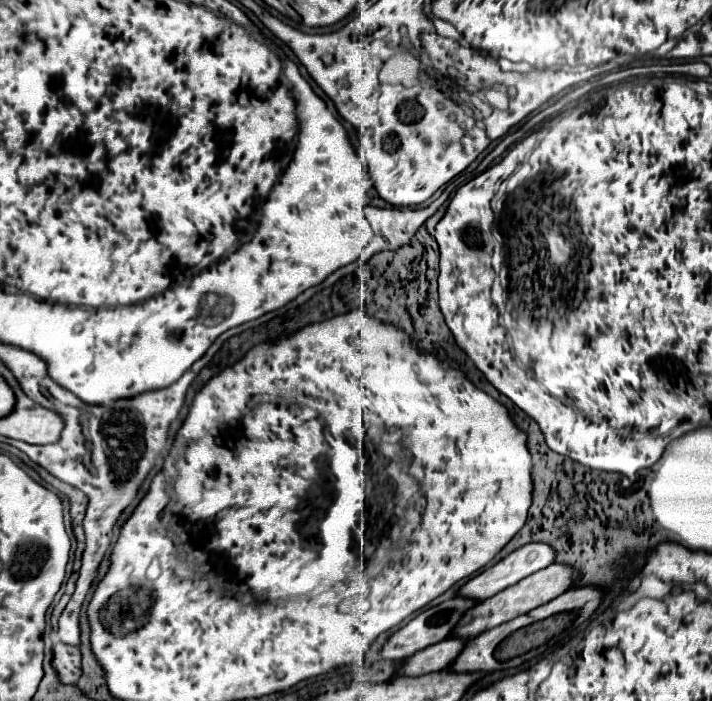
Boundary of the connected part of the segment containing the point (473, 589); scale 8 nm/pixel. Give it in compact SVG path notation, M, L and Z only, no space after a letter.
M541 542L525 544L523 548L511 552L497 564L485 568L483 572L479 572L471 580L467 580L459 588L457 596L471 598L475 602L491 598L493 594L501 592L503 588L509 588L509 586L517 584L519 580L531 576L533 572L553 564L553 560L555 560L555 552L551 546L541 544Z

